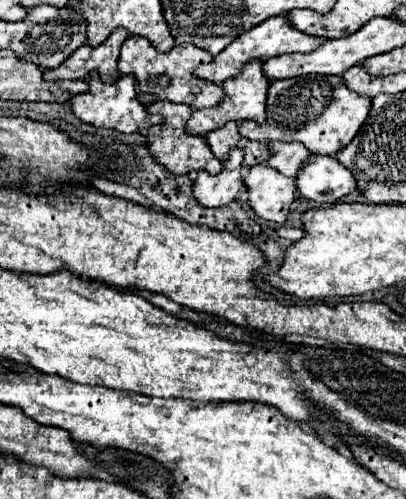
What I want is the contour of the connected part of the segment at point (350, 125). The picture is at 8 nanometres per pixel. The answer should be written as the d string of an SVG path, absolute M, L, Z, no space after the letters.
M309 74L287 80L273 80L267 94L267 122L257 124L253 120L245 120L239 124L239 132L245 138L259 142L297 140L313 154L333 156L355 138L365 118L369 116L369 110L371 98L349 90L341 76Z

